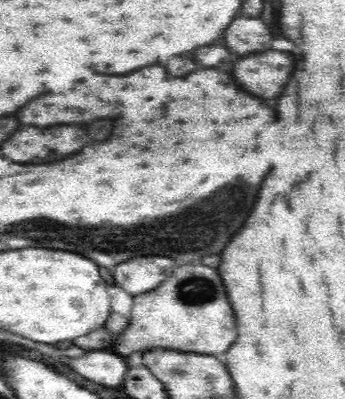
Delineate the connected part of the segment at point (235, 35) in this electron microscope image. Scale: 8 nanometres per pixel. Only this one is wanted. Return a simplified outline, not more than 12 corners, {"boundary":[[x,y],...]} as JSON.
{"boundary":[[239,16],[223,34],[237,54],[271,50],[259,17]]}

